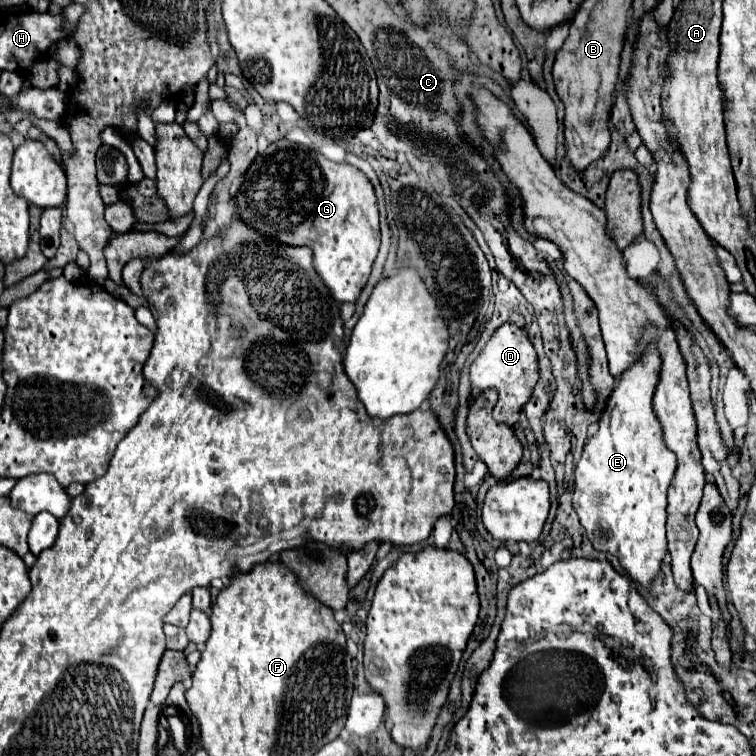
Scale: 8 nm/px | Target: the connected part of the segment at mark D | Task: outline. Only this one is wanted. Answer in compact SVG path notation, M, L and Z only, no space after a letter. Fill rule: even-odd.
M504 323L494 331L494 335L488 339L480 355L474 359L470 365L470 387L476 393L482 393L486 389L496 389L498 391L498 403L494 407L494 417L496 421L504 423L512 413L522 411L526 401L532 395L532 389L538 381L538 361L536 361L536 351L532 343L528 341L528 335L524 329Z

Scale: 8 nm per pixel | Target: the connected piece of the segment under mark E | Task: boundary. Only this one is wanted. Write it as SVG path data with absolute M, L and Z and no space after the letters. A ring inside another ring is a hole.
M652 347L644 351L644 357L632 365L632 369L624 371L598 421L598 433L584 445L582 457L576 465L572 499L574 511L578 513L594 549L616 555L622 569L646 589L652 587L656 573L660 573L662 557L666 553L666 491L676 471L676 455L664 447L660 423L652 411L652 395L656 389L658 371L660 355Z

